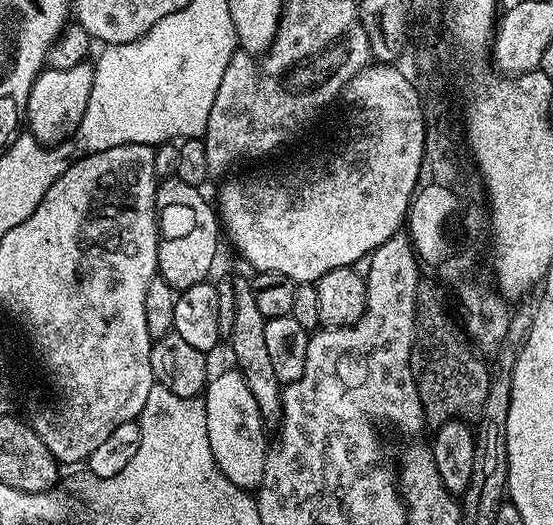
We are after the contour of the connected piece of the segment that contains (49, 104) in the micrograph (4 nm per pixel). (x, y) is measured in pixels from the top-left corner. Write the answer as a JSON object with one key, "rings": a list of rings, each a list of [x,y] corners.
{"rings":[[[84,60],[71,68],[46,68],[35,80],[23,118],[27,123],[28,133],[33,134],[44,146],[68,142],[79,128],[87,100],[91,100],[94,67],[88,64]]]}

